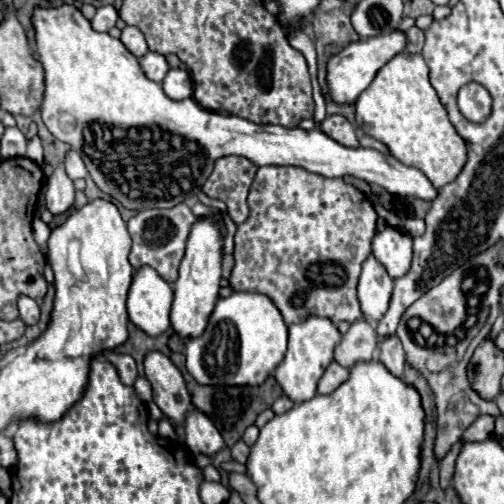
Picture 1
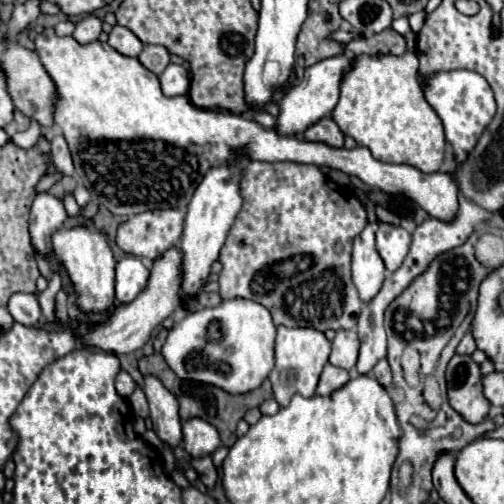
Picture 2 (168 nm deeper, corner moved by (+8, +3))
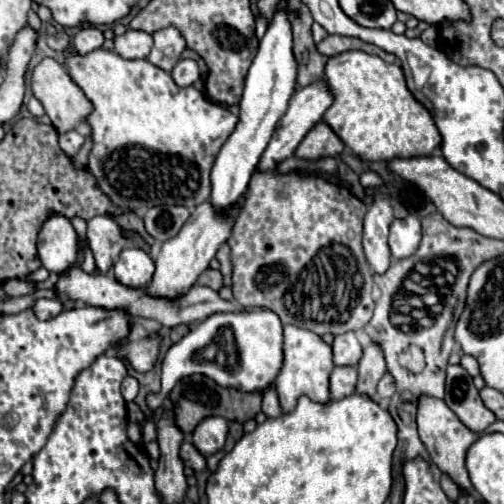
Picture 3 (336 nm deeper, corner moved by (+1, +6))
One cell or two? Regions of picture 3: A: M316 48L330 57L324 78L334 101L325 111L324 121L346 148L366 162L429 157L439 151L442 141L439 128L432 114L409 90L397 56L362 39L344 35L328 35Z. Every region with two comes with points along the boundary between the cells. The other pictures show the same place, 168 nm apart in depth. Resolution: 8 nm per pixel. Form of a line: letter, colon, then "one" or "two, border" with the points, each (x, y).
A: two, border (330, 58), (339, 52), (358, 49), (380, 56), (390, 63), (396, 61)

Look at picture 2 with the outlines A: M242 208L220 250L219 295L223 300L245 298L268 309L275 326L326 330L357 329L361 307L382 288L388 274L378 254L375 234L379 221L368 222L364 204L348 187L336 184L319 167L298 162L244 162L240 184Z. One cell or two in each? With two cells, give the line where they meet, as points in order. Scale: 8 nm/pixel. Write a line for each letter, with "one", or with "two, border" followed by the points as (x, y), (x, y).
A: two, border (368, 222), (353, 238), (350, 254), (351, 278), (360, 299), (364, 303)

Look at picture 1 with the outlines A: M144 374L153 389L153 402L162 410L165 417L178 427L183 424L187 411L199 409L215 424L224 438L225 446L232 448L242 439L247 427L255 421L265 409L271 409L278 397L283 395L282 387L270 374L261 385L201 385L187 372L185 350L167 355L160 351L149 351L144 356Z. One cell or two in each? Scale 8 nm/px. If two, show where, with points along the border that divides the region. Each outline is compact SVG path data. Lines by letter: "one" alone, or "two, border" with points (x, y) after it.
A: two, border (168, 355), (169, 359), (182, 373), (193, 407)

